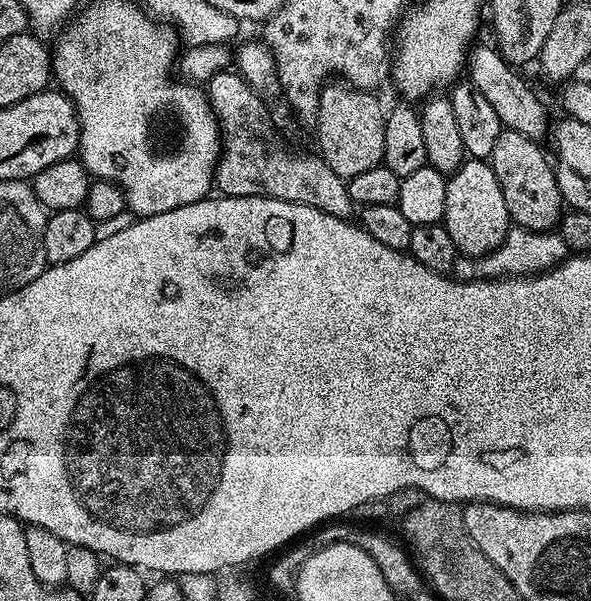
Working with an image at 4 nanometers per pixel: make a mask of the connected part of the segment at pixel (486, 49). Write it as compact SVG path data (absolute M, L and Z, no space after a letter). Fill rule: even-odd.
M494 44L478 45L468 52L465 62L466 76L475 84L477 91L485 95L485 100L493 103L493 111L497 111L503 126L525 135L531 141L542 142L543 136L546 133L548 136L549 133L546 107L539 102L539 97L531 90L530 83L519 74L522 72L505 60Z

